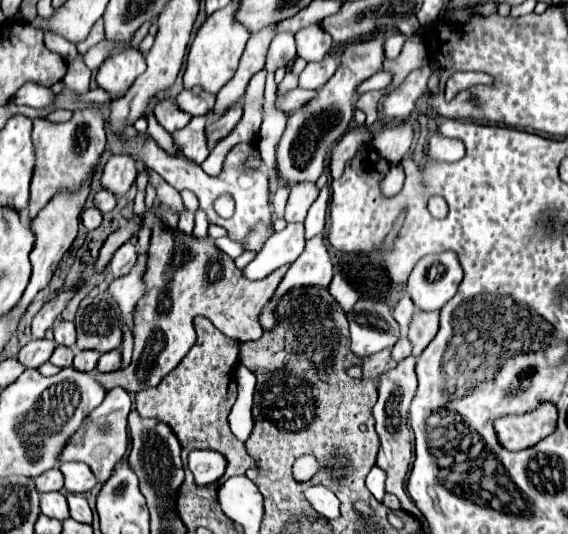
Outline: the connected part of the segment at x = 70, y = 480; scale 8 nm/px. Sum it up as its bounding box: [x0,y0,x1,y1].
[60,462,96,494]

